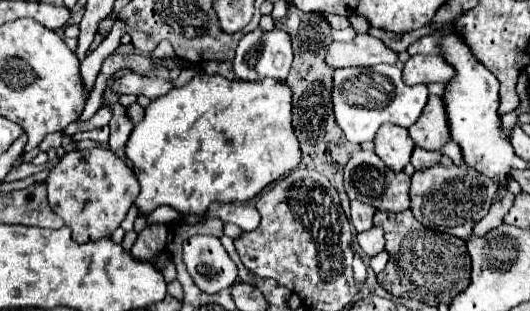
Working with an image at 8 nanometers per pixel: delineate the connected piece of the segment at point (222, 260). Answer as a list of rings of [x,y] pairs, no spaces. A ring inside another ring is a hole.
[[[191,236],[185,240],[183,262],[195,284],[205,292],[219,292],[237,280],[237,266],[215,236]]]

